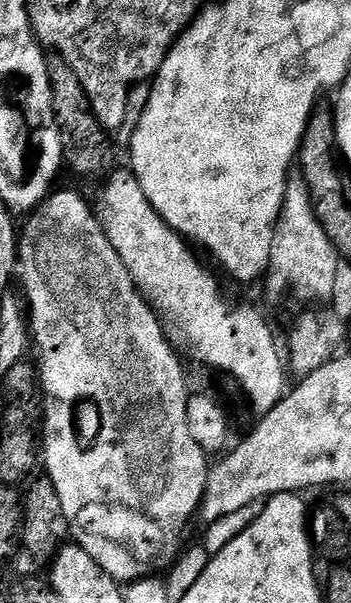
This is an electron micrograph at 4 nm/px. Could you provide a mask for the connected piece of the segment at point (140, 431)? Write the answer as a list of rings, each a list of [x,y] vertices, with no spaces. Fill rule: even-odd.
[[[58,189],[28,220],[30,224],[26,228],[23,226],[20,231],[17,266],[20,268],[20,277],[22,273],[22,287],[26,290],[24,299],[28,304],[29,330],[32,332],[36,351],[38,347],[36,366],[45,396],[44,434],[40,439],[40,455],[44,460],[44,467],[46,463],[45,474],[59,494],[60,505],[63,506],[69,527],[69,538],[77,546],[84,548],[88,557],[92,557],[92,561],[96,561],[96,565],[100,565],[100,569],[104,569],[104,573],[108,573],[120,585],[137,583],[140,579],[158,573],[161,567],[169,568],[179,558],[178,546],[182,543],[182,530],[193,515],[195,518],[199,514],[206,492],[206,482],[210,476],[211,464],[206,463],[208,453],[196,441],[196,437],[192,437],[192,429],[188,425],[188,401],[191,392],[186,391],[186,375],[182,372],[181,361],[178,360],[179,352],[172,346],[154,308],[142,298],[142,292],[134,286],[128,269],[124,269],[124,261],[120,261],[116,249],[112,249],[102,228],[102,221],[91,204],[89,207],[74,191]]]

